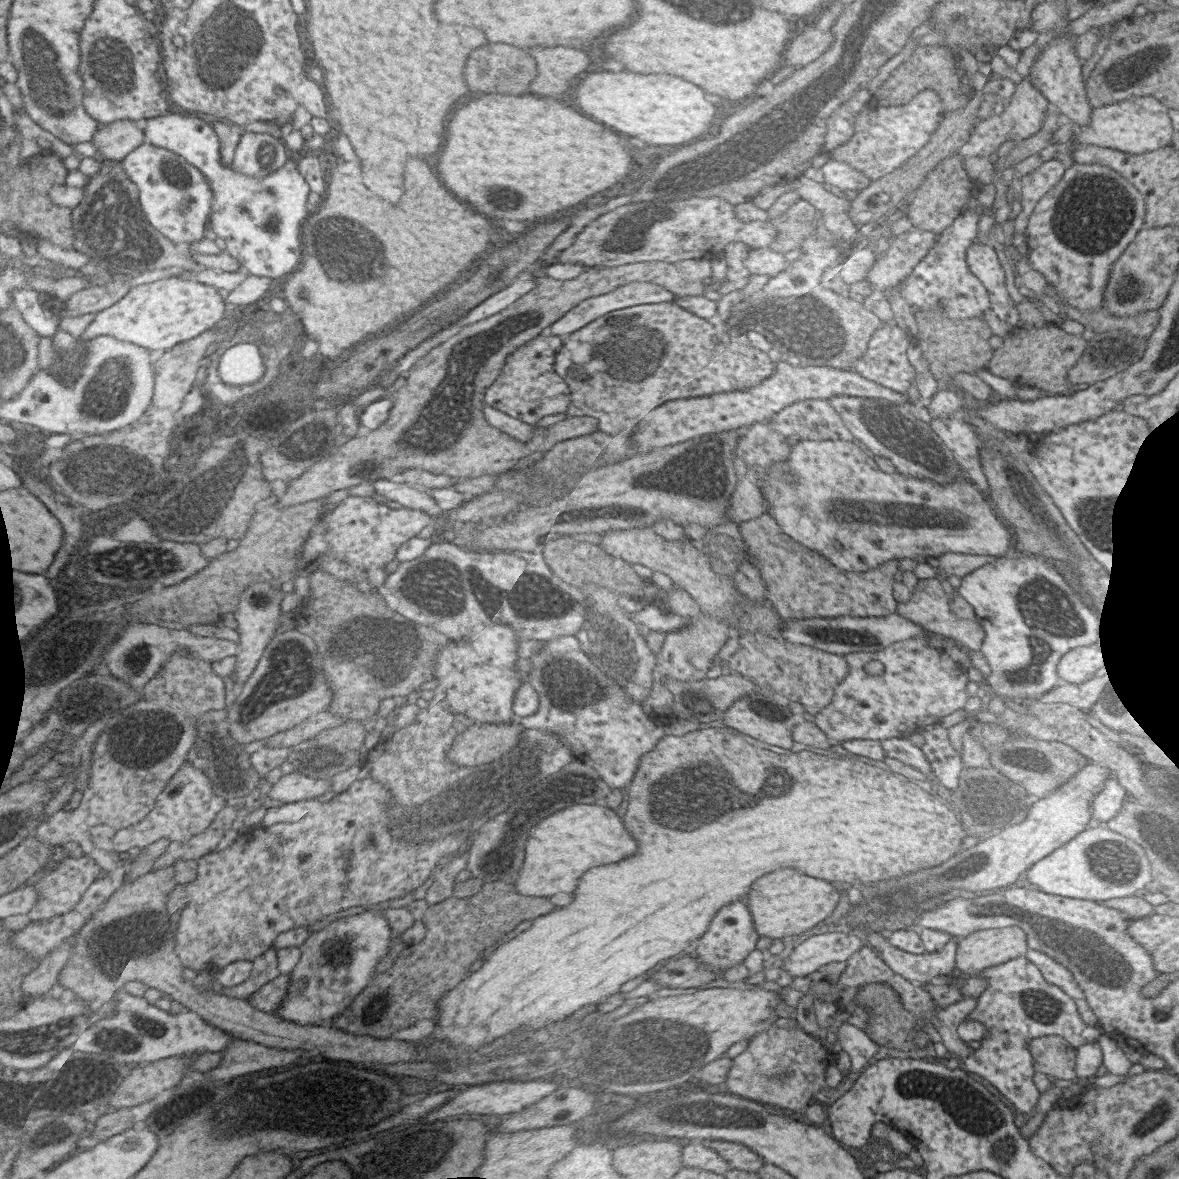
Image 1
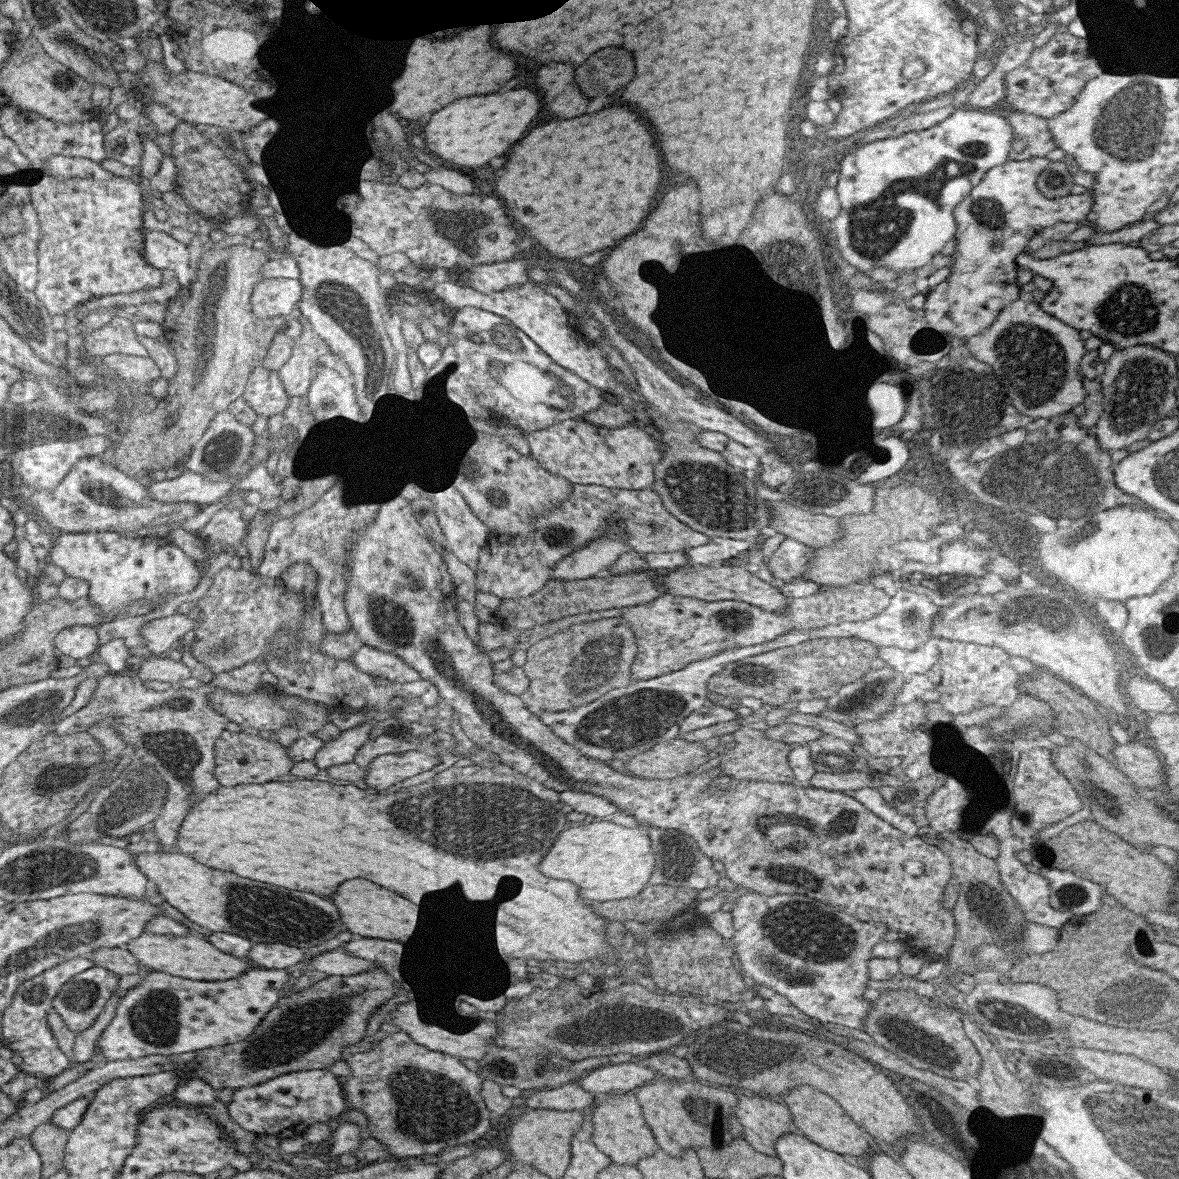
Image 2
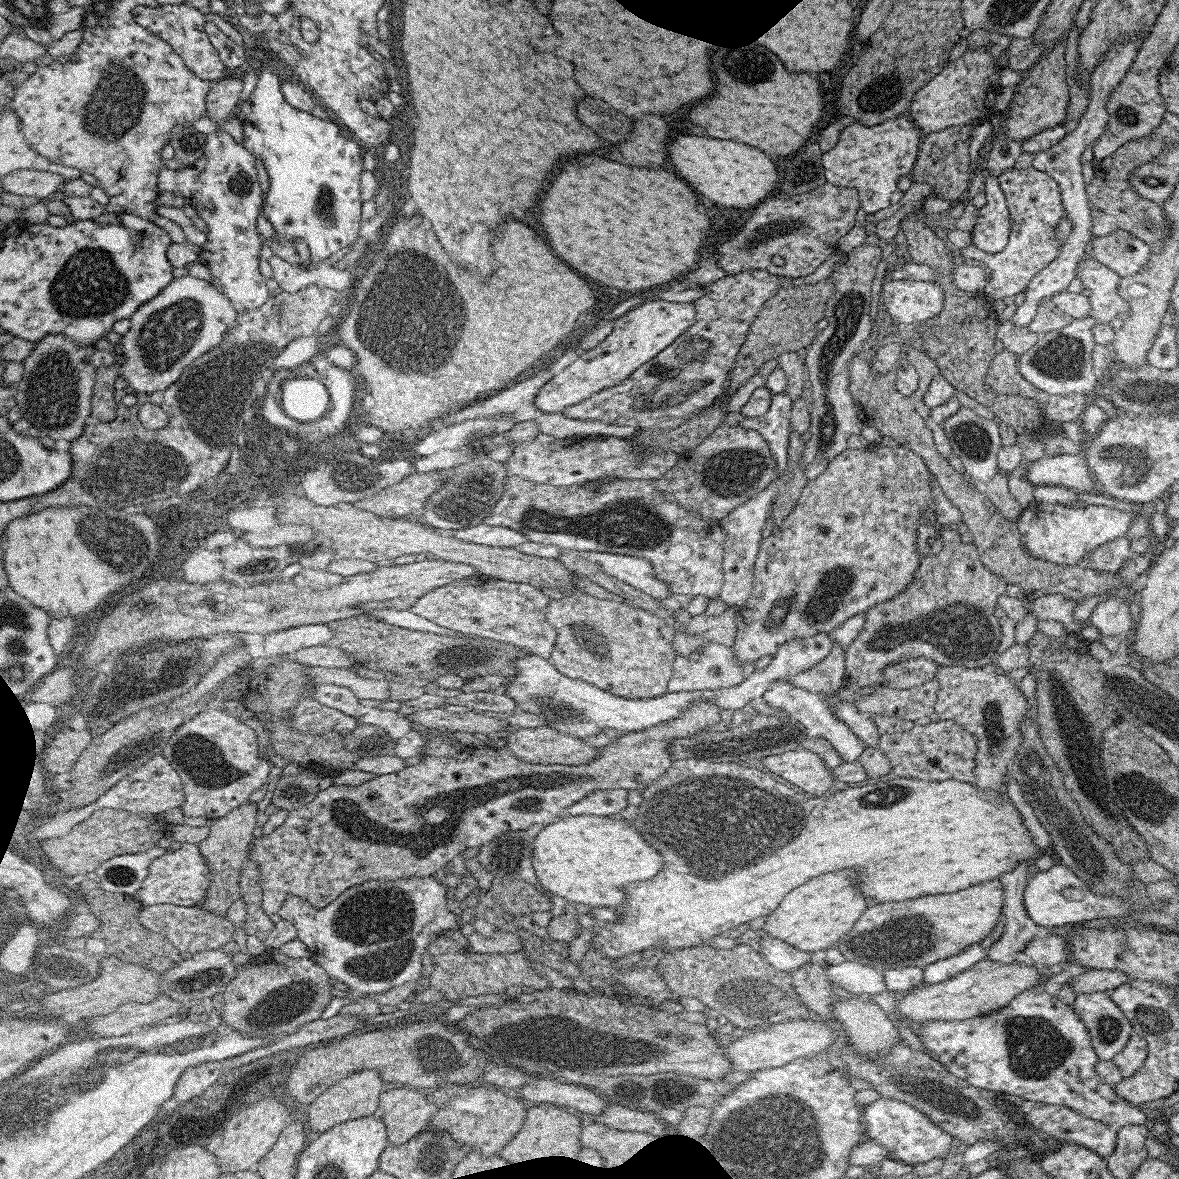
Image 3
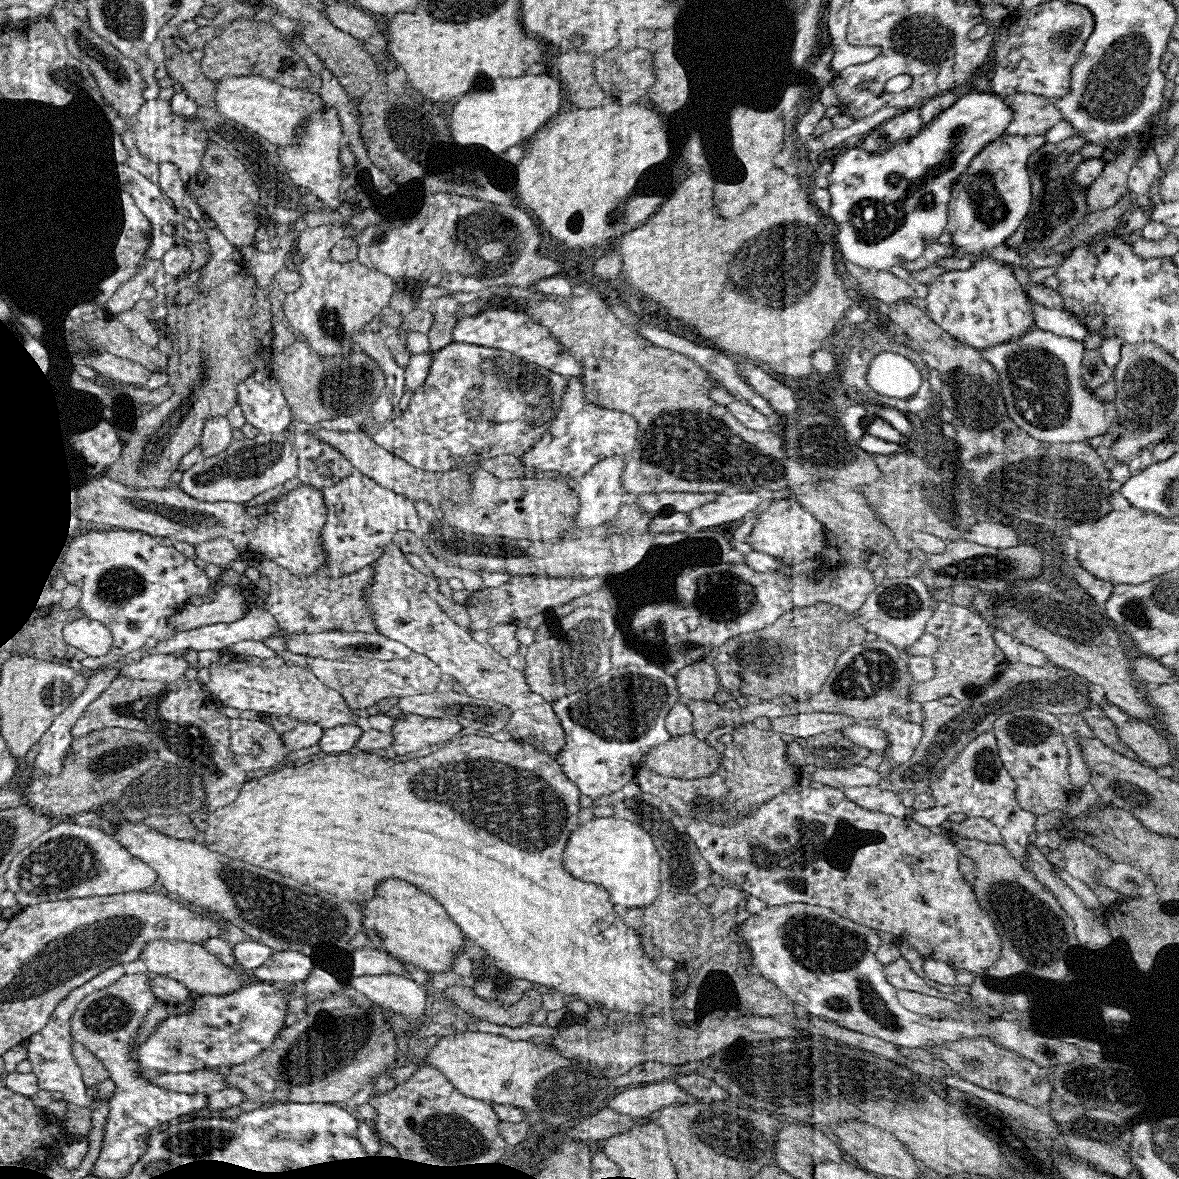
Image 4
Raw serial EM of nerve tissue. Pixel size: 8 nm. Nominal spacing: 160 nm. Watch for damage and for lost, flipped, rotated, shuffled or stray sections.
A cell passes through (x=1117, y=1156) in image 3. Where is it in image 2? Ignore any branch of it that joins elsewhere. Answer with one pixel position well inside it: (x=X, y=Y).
(x=50, y=1142)

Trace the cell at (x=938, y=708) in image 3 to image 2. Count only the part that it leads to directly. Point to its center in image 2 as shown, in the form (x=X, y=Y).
(x=174, y=730)

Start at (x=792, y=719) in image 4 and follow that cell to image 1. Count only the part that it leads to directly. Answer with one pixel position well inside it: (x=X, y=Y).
(x=309, y=729)

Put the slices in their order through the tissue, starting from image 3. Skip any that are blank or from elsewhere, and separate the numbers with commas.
3, 2, 4, 1

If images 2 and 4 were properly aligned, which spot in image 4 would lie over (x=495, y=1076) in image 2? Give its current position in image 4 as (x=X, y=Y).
(x=499, y=1109)

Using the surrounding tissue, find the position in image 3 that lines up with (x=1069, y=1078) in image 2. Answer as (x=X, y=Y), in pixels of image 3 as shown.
(x=126, y=1038)

